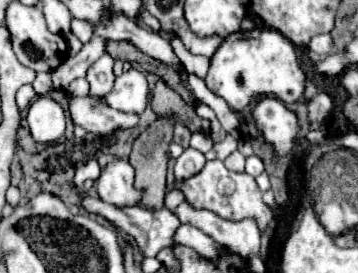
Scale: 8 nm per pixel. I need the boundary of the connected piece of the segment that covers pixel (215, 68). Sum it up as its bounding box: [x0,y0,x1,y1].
[206,30,304,110]

